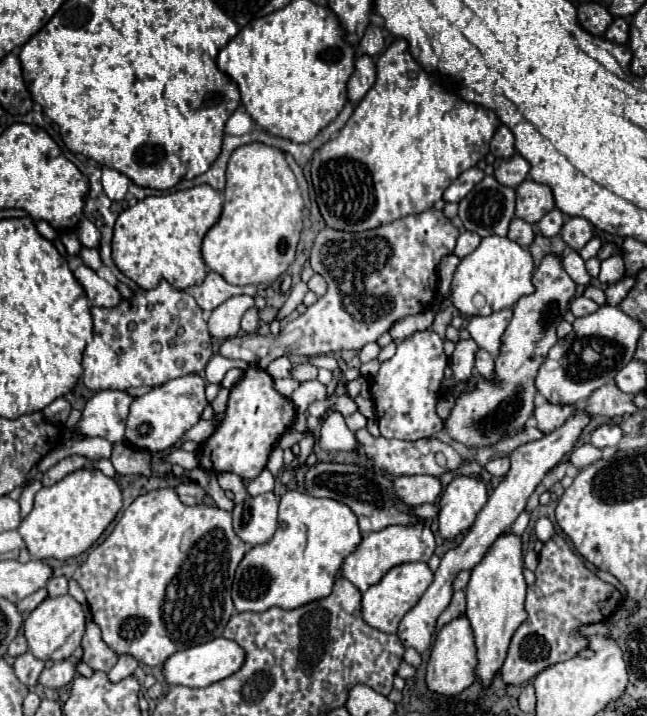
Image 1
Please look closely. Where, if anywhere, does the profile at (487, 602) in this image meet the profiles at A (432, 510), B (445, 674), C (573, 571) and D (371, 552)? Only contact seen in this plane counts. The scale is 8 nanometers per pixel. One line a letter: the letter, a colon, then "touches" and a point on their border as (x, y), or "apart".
A: apart
B: touches (474, 645)
C: touches (516, 629)
D: apart

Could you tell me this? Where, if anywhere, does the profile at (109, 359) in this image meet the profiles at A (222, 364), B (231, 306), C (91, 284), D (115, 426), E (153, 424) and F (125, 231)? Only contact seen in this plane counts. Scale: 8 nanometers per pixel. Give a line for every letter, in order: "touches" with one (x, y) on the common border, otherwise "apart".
A: touches (208, 361)
B: touches (209, 331)
C: touches (107, 307)
D: touches (109, 389)
E: touches (175, 377)
F: touches (168, 283)

